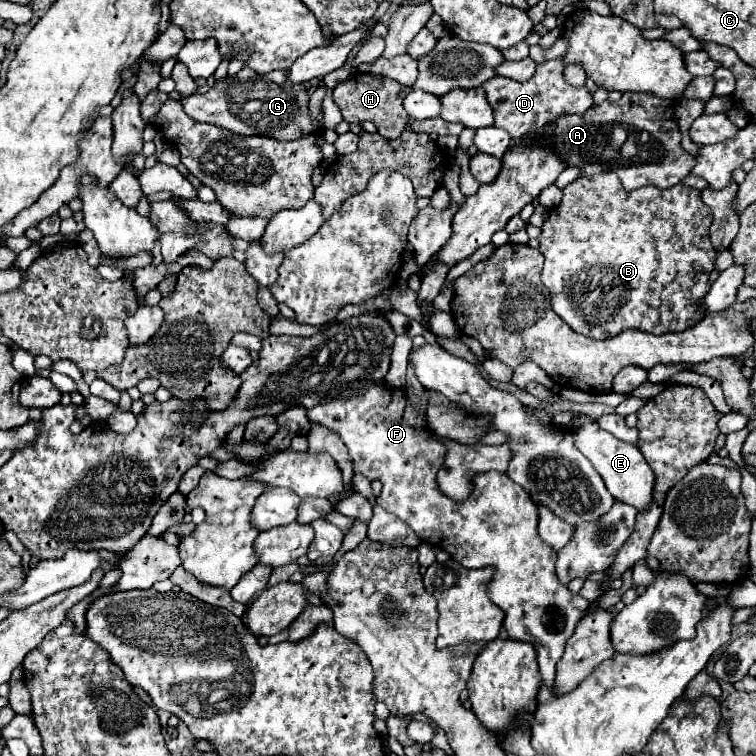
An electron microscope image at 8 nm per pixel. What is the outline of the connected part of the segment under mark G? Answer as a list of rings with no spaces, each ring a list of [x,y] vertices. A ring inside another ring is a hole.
[[[243,67],[235,77],[217,81],[207,93],[195,93],[181,99],[185,113],[203,123],[213,123],[237,135],[267,135],[273,139],[297,139],[303,133],[315,131],[317,123],[307,111],[307,89],[287,81],[287,71],[271,71],[257,75],[249,67]]]

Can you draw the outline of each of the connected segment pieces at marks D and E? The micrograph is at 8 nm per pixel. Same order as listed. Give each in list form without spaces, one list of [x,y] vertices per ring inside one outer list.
[[[553,59],[537,65],[535,75],[527,83],[518,83],[512,79],[496,75],[483,84],[487,101],[495,111],[495,127],[505,129],[511,137],[523,137],[535,129],[541,129],[547,121],[559,113],[585,113],[593,105],[593,97],[587,87],[571,87],[563,79],[563,61]]]
[[[591,417],[577,419],[573,425],[577,425],[575,427],[575,445],[579,445],[579,451],[593,463],[597,473],[603,477],[609,493],[617,501],[633,505],[637,511],[647,509],[647,505],[651,505],[651,493],[653,493],[653,485],[655,485],[653,477],[655,475],[653,475],[651,467],[647,465],[647,461],[641,457],[639,447],[633,443],[619,441],[611,433],[599,429],[595,419],[591,419]]]

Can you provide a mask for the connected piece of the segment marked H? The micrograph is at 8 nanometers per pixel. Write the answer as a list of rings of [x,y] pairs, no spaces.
[[[357,71],[357,73],[349,75],[347,81],[341,81],[333,89],[333,99],[339,105],[347,103],[347,109],[341,109],[345,121],[349,121],[349,123],[373,121],[379,127],[379,133],[383,137],[387,137],[387,139],[401,137],[405,131],[427,133],[427,135],[455,135],[455,137],[459,137],[459,133],[463,131],[463,125],[459,125],[459,123],[447,123],[441,117],[423,119],[423,121],[415,121],[413,117],[407,117],[407,111],[403,109],[403,97],[407,93],[409,93],[409,87],[399,85],[397,81],[391,81],[391,79],[381,77],[381,75],[369,75],[369,73],[359,73]]]

